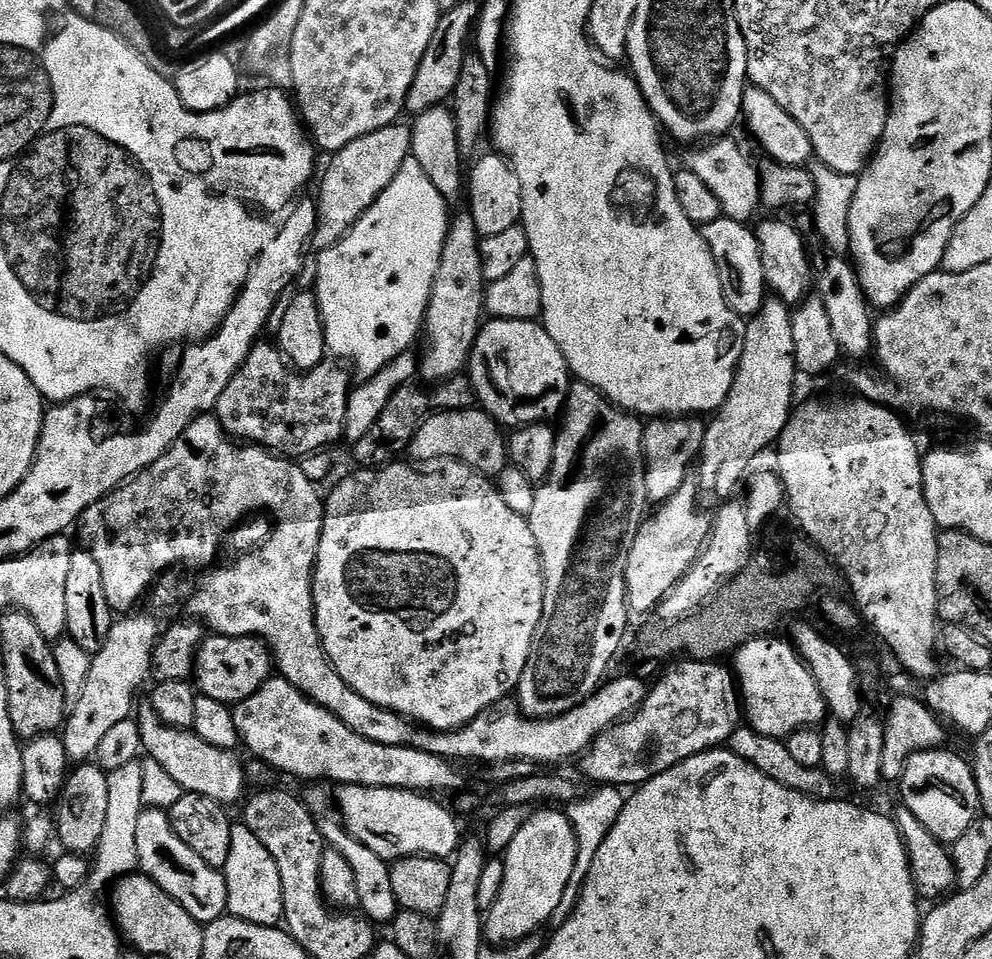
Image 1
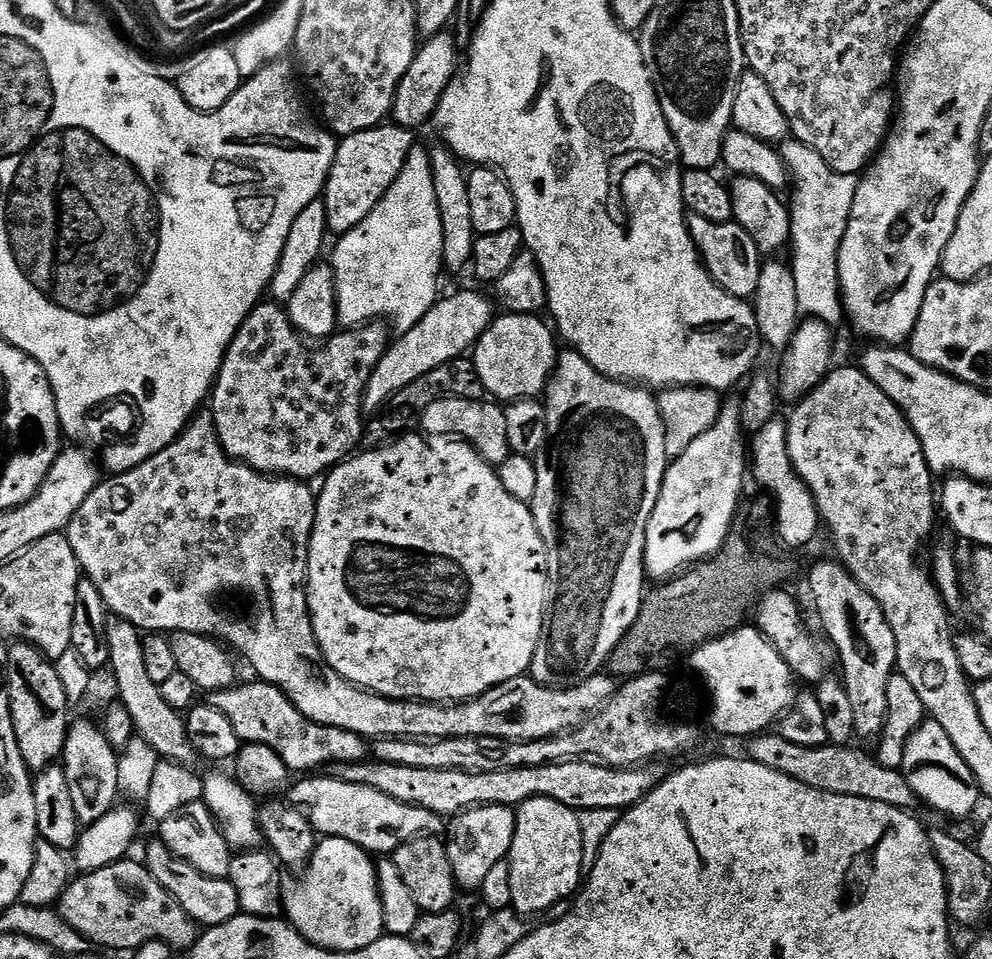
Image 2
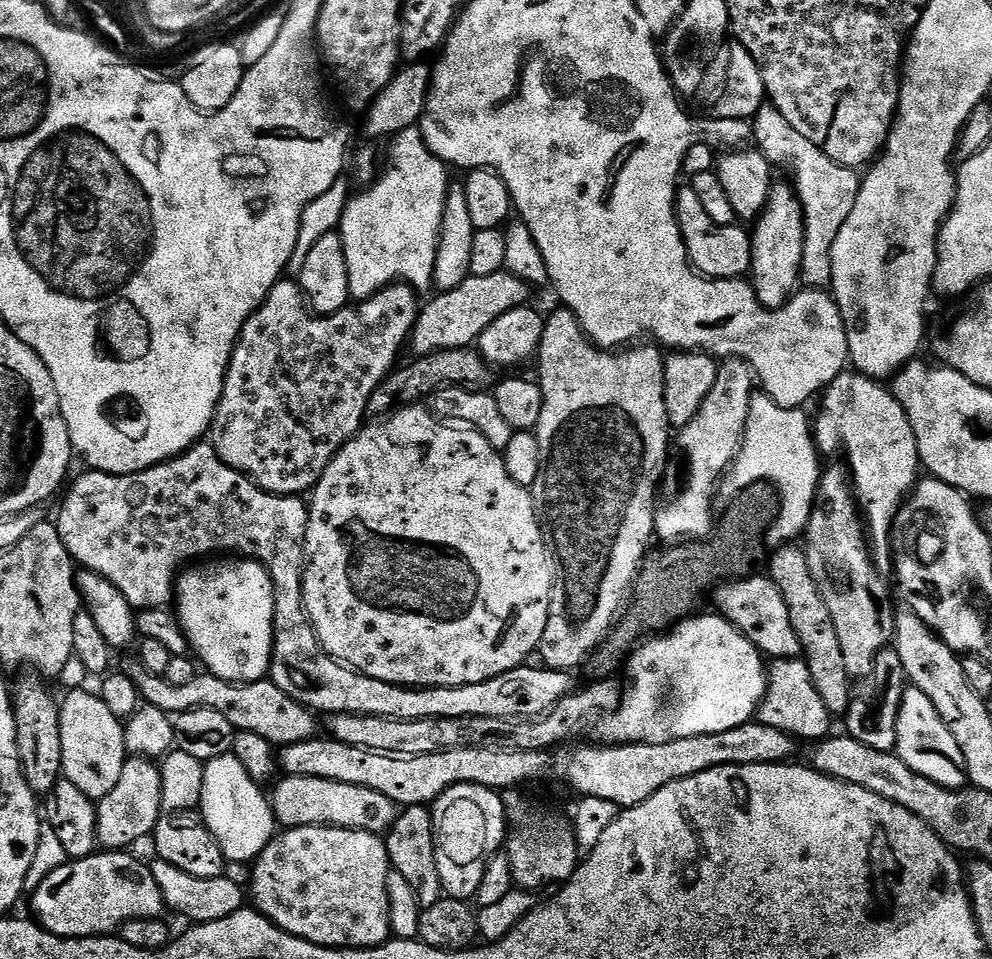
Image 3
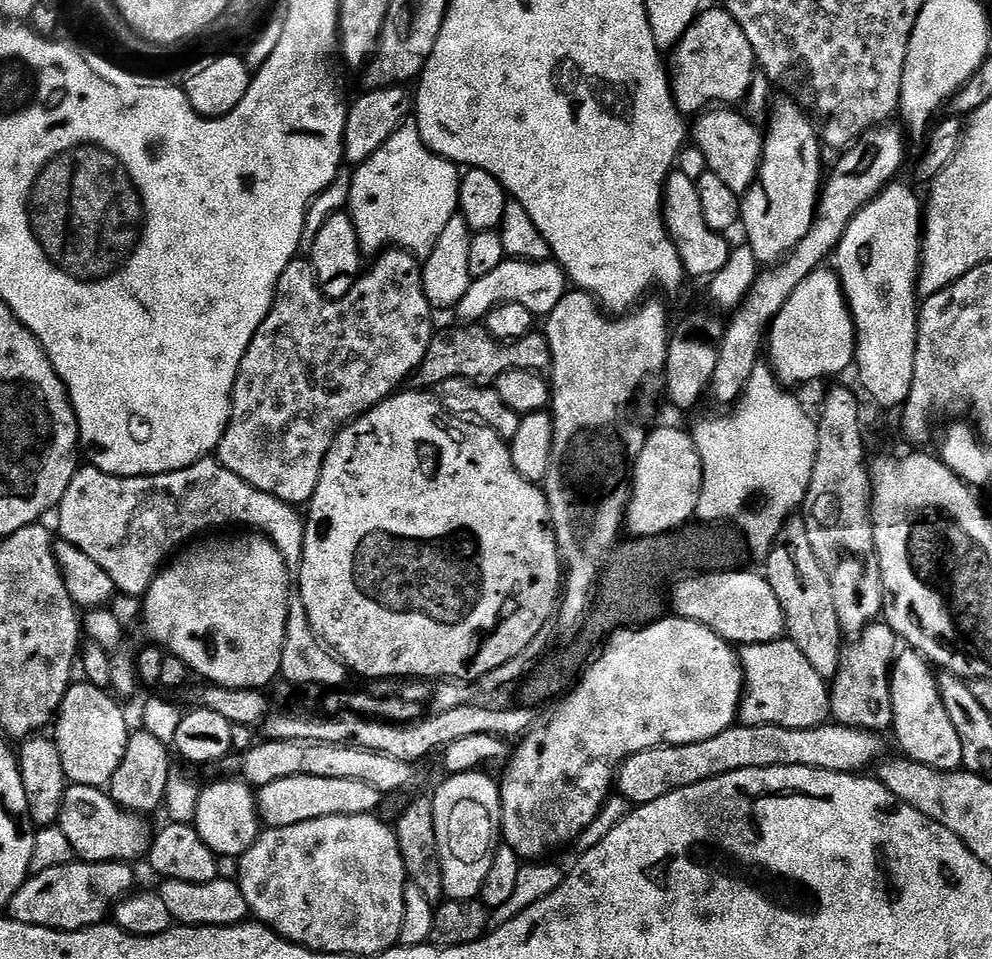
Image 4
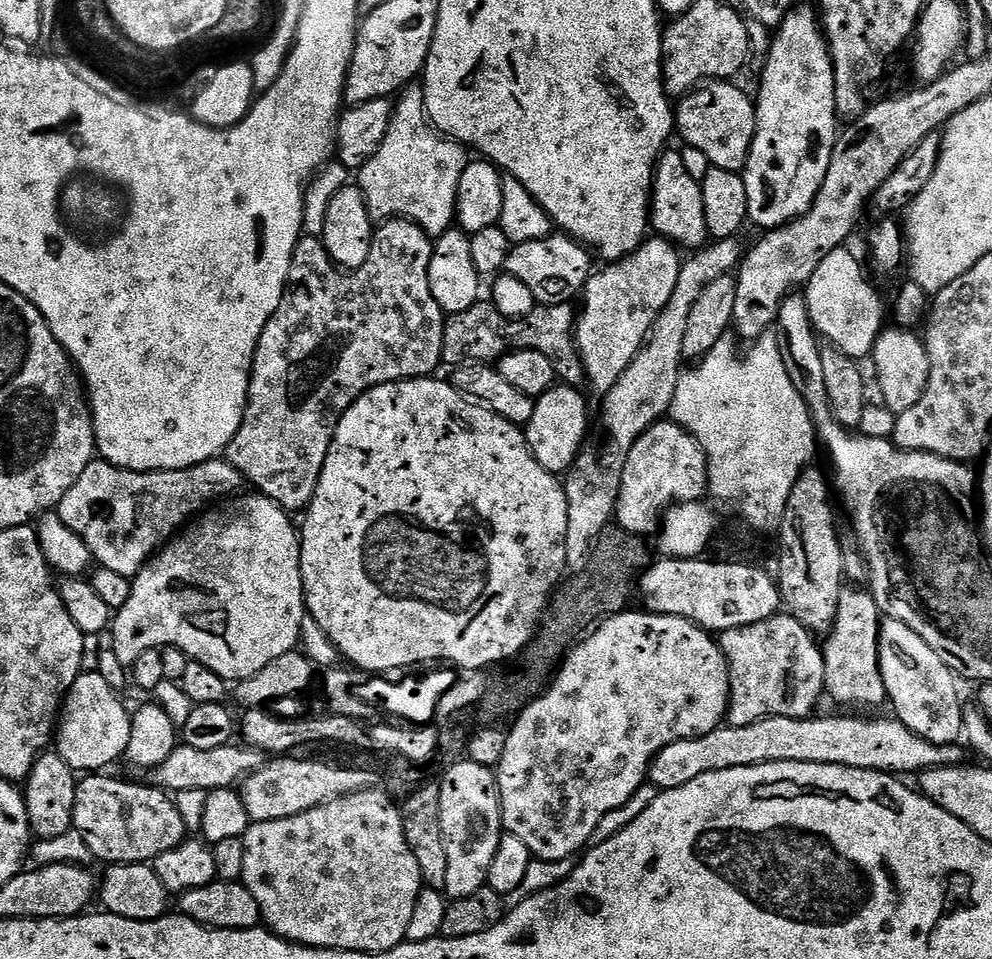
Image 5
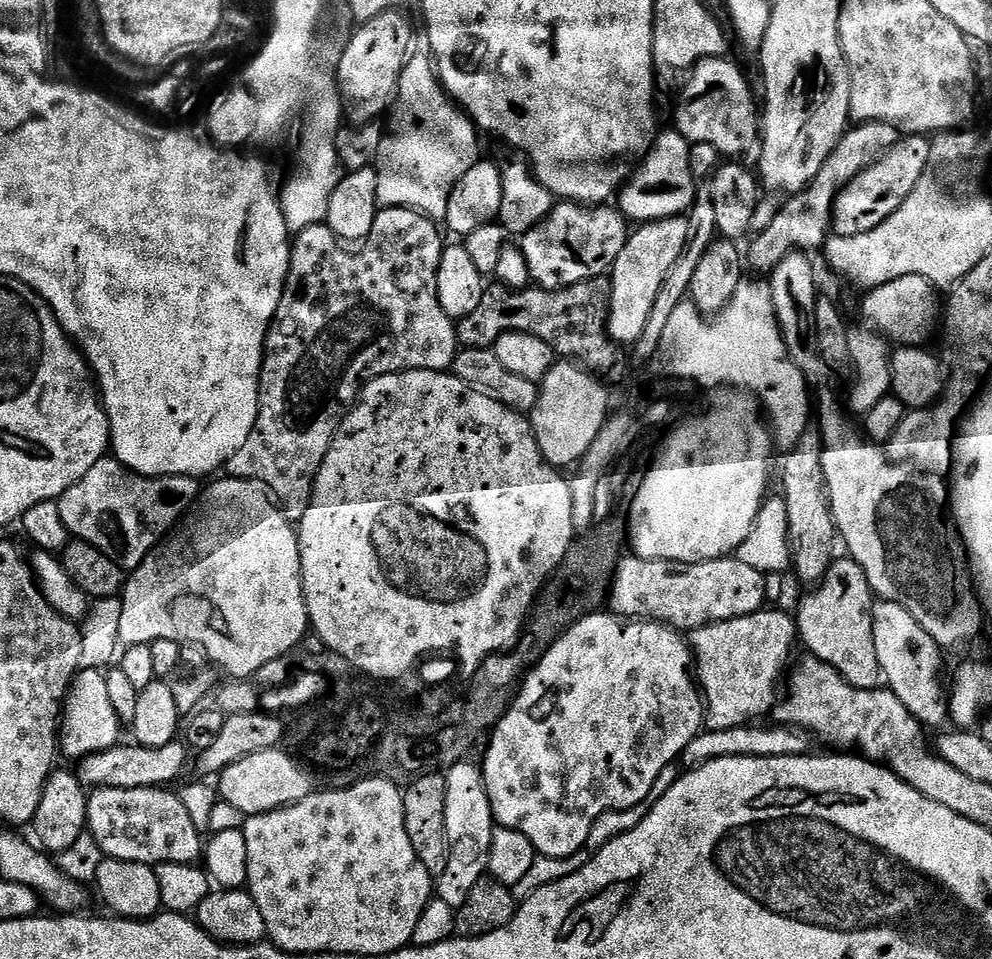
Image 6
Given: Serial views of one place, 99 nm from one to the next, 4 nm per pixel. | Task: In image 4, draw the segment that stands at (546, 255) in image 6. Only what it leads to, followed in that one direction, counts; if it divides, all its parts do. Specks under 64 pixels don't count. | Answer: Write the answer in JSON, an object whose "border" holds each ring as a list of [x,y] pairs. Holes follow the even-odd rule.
{"border":[[[506,258],[502,262],[502,266],[498,266],[498,270],[486,274],[486,278],[472,281],[470,290],[466,290],[466,298],[462,298],[462,302],[454,312],[455,315],[461,316],[461,321],[480,322],[501,304],[518,304],[526,306],[526,310],[530,310],[533,317],[547,318],[554,310],[554,306],[558,306],[558,302],[562,302],[564,293],[569,291],[569,288],[568,275],[555,259],[549,258],[533,262]]]}

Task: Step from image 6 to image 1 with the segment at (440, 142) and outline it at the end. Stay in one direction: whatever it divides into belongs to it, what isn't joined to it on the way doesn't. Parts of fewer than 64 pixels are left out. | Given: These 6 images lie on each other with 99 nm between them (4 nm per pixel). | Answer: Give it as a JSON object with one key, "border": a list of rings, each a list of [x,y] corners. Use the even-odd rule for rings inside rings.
{"border":[[[409,158],[400,170],[397,177],[394,178],[390,186],[383,190],[381,196],[374,202],[372,206],[364,214],[353,228],[348,232],[343,240],[337,242],[336,245],[330,246],[329,249],[321,251],[316,257],[316,288],[314,287],[314,295],[316,297],[316,308],[320,311],[320,322],[324,326],[324,346],[329,357],[335,358],[337,361],[343,362],[345,365],[352,364],[351,371],[357,372],[360,378],[367,378],[378,374],[378,370],[382,370],[390,362],[394,362],[399,356],[405,355],[409,351],[408,348],[421,335],[424,326],[424,316],[428,313],[428,303],[430,302],[430,294],[434,286],[434,278],[438,274],[438,262],[442,258],[442,246],[446,242],[446,234],[448,233],[448,225],[450,223],[449,201],[444,199],[442,194],[438,194],[434,182],[430,182],[430,178],[426,178],[426,170],[422,170],[422,166],[418,166],[418,162]]]}

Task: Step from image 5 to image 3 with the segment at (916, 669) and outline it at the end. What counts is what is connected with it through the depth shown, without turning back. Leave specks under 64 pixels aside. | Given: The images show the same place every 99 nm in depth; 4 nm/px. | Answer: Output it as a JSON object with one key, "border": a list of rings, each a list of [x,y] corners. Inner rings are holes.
{"border":[[[915,686],[905,687],[904,690],[900,717],[896,723],[894,752],[902,758],[902,762],[906,762],[906,766],[910,766],[910,770],[914,770],[914,774],[922,774],[922,778],[930,778],[930,782],[938,786],[960,790],[969,783],[966,758],[962,758],[962,749],[954,739],[954,734],[950,734],[950,726],[946,726],[946,722],[942,722],[942,714],[934,710],[934,702],[930,702],[930,698],[926,698],[926,694],[922,694],[922,690],[918,690]]]}

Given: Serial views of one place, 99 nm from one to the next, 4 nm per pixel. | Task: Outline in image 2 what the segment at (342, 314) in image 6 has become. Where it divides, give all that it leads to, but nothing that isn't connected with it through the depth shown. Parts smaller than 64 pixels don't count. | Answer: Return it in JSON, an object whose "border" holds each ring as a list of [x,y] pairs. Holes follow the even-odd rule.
{"border":[[[261,302],[256,305],[253,312],[246,318],[246,322],[238,330],[238,334],[232,339],[232,345],[228,348],[228,353],[224,356],[224,365],[220,368],[220,373],[216,375],[215,385],[210,393],[210,415],[216,427],[216,437],[220,440],[220,445],[224,448],[227,456],[233,460],[240,461],[241,464],[250,466],[255,472],[266,476],[282,476],[293,480],[303,480],[312,482],[312,479],[323,477],[325,473],[336,467],[341,460],[348,459],[357,451],[361,443],[366,427],[366,413],[364,411],[364,391],[370,382],[370,374],[378,366],[378,362],[384,356],[385,350],[390,343],[389,329],[380,322],[369,322],[361,324],[358,328],[337,331],[323,341],[321,348],[307,348],[303,344],[305,341],[298,335],[296,328],[292,325],[292,319],[288,316],[288,309],[280,302]]]}

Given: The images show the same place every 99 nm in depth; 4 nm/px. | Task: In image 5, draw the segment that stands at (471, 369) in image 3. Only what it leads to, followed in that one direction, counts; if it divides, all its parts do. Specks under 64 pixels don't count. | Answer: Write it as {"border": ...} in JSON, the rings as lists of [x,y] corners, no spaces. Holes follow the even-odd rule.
{"border":[[[478,302],[470,306],[470,310],[445,319],[443,363],[459,366],[469,362],[496,362],[509,350],[534,350],[550,358],[550,366],[554,366],[557,377],[565,385],[583,385],[586,380],[584,366],[574,339],[578,312],[572,307],[571,303],[538,306],[521,320],[508,321],[491,302]]]}

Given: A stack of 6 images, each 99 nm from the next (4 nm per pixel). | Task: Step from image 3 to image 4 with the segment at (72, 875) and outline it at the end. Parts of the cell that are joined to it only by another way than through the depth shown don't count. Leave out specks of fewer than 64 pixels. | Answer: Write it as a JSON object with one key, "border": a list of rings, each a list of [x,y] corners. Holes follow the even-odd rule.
{"border":[[[73,862],[54,866],[54,870],[42,870],[29,875],[28,881],[20,887],[18,894],[14,894],[14,898],[9,902],[7,911],[11,919],[18,922],[30,926],[53,928],[59,932],[77,932],[83,928],[93,928],[96,924],[105,923],[113,915],[116,905],[137,887],[132,868],[131,863]]]}

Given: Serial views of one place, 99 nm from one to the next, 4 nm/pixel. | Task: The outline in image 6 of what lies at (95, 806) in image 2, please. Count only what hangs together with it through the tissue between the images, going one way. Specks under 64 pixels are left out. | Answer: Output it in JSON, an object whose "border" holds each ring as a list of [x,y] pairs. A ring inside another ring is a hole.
{"border":[[[83,669],[77,672],[68,687],[68,697],[62,705],[58,748],[73,762],[79,762],[85,756],[105,752],[121,743],[122,725],[118,714],[114,714],[114,705],[110,702],[110,694],[106,691],[106,675],[98,669]]]}

